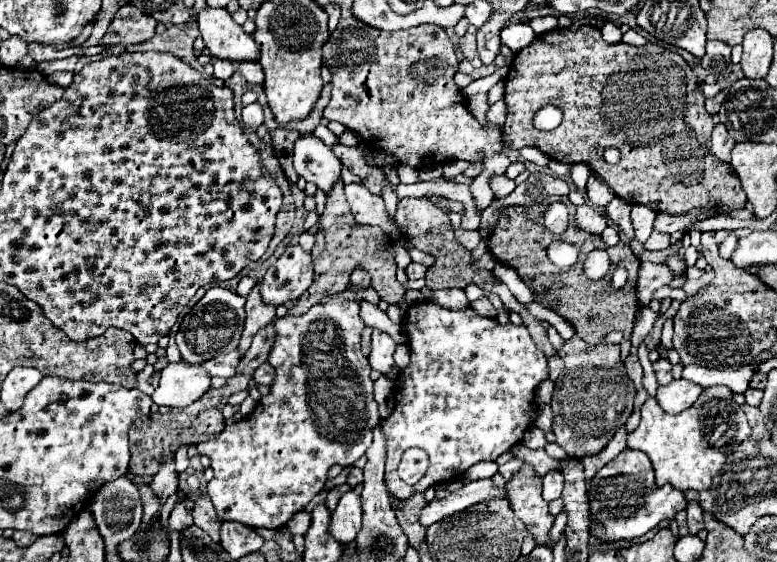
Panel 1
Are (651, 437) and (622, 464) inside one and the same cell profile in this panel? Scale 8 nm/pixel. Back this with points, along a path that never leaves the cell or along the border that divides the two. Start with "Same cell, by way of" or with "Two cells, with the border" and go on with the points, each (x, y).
Two cells, with the border (627, 448), (643, 451), (643, 453), (649, 456), (654, 469), (657, 487), (671, 484), (683, 492)

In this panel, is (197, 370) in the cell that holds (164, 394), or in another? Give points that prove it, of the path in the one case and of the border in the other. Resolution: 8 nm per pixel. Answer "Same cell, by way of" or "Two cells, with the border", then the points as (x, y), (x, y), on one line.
Same cell, by way of (175, 374)

